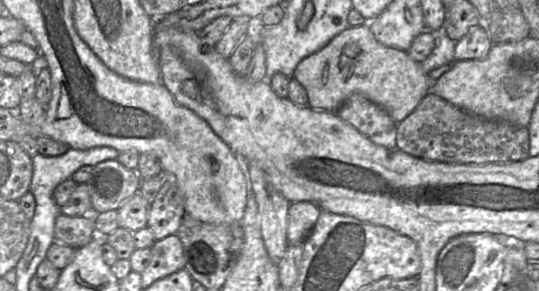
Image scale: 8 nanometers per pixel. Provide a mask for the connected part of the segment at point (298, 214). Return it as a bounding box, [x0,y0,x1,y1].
[287,201,322,245]

